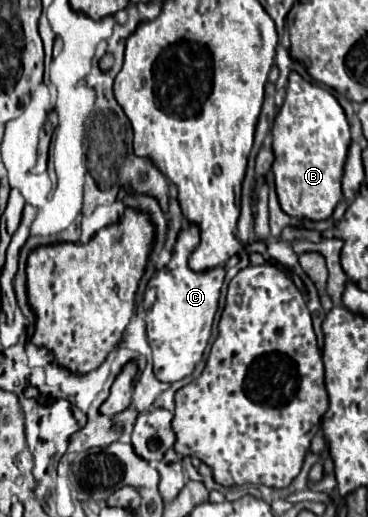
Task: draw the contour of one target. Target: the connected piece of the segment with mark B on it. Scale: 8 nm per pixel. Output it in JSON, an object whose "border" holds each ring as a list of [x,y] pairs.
{"border":[[[292,71],[286,99],[272,127],[272,151],[276,159],[271,172],[284,213],[310,221],[332,217],[334,207],[342,199],[340,183],[350,141],[350,125],[338,101],[326,89],[304,81],[296,71]]]}

